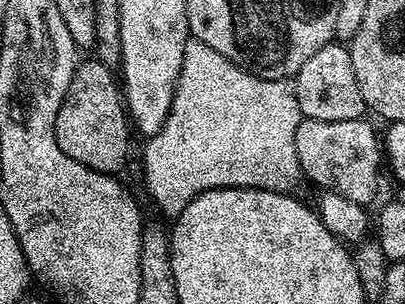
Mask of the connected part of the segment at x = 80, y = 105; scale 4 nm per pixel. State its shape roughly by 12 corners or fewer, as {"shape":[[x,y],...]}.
{"shape":[[84,59],[57,110],[57,146],[118,173],[129,116],[112,65]]}

